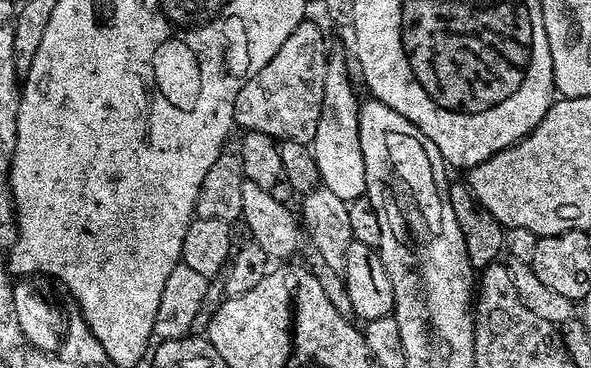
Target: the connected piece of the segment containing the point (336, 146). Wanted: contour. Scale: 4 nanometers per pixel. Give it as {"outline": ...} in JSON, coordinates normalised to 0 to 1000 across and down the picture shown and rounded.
{"outline":[[[569,144],[557,147],[552,177],[552,234],[545,239],[545,318],[538,318],[538,361],[531,361],[526,405],[538,448],[541,495],[558,514],[565,535],[579,535],[592,554],[619,530],[619,448],[613,438],[609,380],[609,283],[596,215],[589,207],[589,171]]]}

